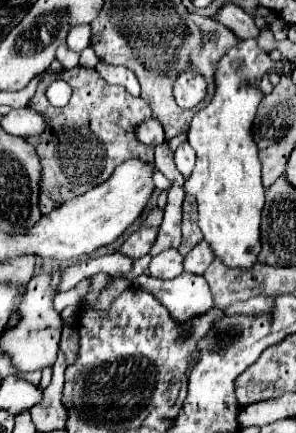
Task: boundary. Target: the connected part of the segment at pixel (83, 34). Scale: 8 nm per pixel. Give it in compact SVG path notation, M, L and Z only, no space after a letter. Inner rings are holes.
M90 23L88 25L74 25L74 27L70 27L70 31L68 31L68 39L66 39L66 43L68 43L68 47L72 49L72 51L76 51L76 53L82 53L88 45L90 45L90 33L92 33L92 27L90 27Z

